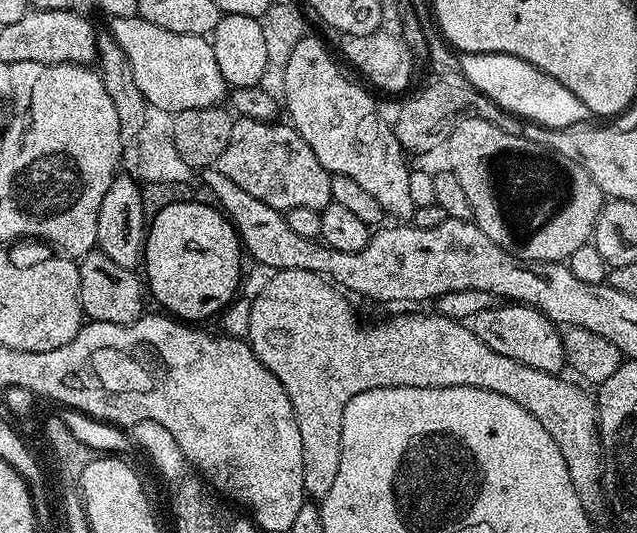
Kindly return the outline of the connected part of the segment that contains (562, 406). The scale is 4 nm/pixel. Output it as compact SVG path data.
M286 269L275 272L271 277L273 279L251 300L250 325L246 342L252 346L252 351L258 357L258 361L262 361L262 365L266 365L266 369L270 369L270 373L274 373L274 377L278 377L278 381L282 381L282 389L286 389L286 393L290 397L290 405L294 409L294 417L298 421L298 433L302 433L302 481L304 482L304 494L309 500L324 499L326 493L330 493L330 489L334 485L334 480L338 474L338 464L342 461L342 413L346 409L346 405L350 405L350 401L354 397L358 397L358 393L366 393L370 389L378 389L379 387L473 387L474 389L490 389L490 393L502 393L502 397L510 397L510 401L522 405L522 409L526 409L526 413L530 413L530 417L539 421L542 429L546 429L546 433L550 433L550 437L554 437L558 449L562 449L562 461L566 461L566 469L570 469L570 481L574 481L574 493L578 493L578 501L582 501L582 509L592 517L596 517L596 514L603 507L605 510L606 496L602 482L604 456L600 449L600 425L596 421L596 404L593 396L587 395L583 391L583 389L585 390L583 386L580 386L581 388L575 387L570 380L560 379L564 377L559 374L534 369L530 365L522 365L522 361L514 361L514 357L502 357L502 353L494 353L494 349L490 349L490 345L486 345L486 341L482 341L473 333L467 322L459 319L452 319L450 316L439 313L396 315L393 319L386 320L385 323L376 323L373 327L367 327L366 324L356 320L356 315L352 312L351 305L348 304L349 296L343 290L333 286L325 276L315 275L306 269Z

